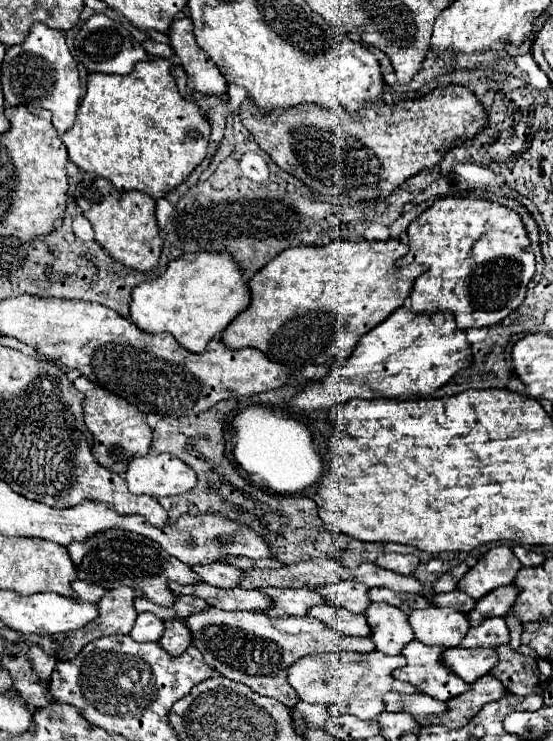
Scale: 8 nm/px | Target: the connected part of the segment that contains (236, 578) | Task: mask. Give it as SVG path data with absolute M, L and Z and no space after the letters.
M213 563L209 567L193 567L193 571L213 587L237 587L243 579L243 569L223 563Z

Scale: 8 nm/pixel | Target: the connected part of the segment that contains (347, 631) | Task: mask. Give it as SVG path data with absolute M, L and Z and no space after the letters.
M333 603L315 605L313 609L309 609L307 615L319 619L321 623L329 625L335 631L341 631L343 635L353 635L353 637L367 637L367 635L371 635L371 629L369 629L369 623L365 619L365 615L351 613L349 609L333 605Z

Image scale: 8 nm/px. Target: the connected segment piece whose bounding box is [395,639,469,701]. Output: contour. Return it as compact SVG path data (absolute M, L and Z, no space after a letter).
M417 639L411 641L405 647L407 665L395 671L395 679L411 683L439 701L447 701L469 691L469 683L441 663L443 651L445 647L429 647Z

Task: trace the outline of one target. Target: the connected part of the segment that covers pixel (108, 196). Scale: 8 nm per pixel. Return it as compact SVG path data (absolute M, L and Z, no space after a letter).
M87 177L75 187L75 203L81 207L83 215L91 221L95 231L95 241L119 263L133 267L137 271L151 271L157 267L163 239L159 237L159 227L155 219L155 199L141 193L119 193L115 187L101 177Z

